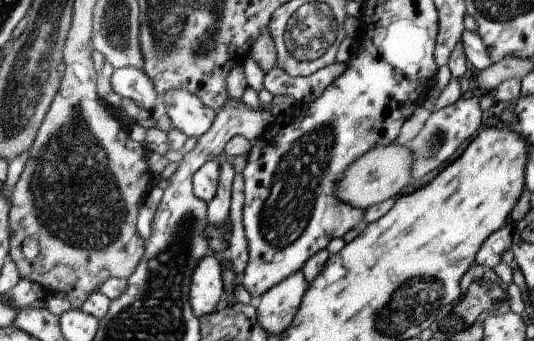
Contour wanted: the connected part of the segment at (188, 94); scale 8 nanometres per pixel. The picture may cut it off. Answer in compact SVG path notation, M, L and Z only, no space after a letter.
M185 88L163 94L160 103L161 111L170 117L172 127L179 128L188 137L197 139L211 130L218 114L195 92Z

